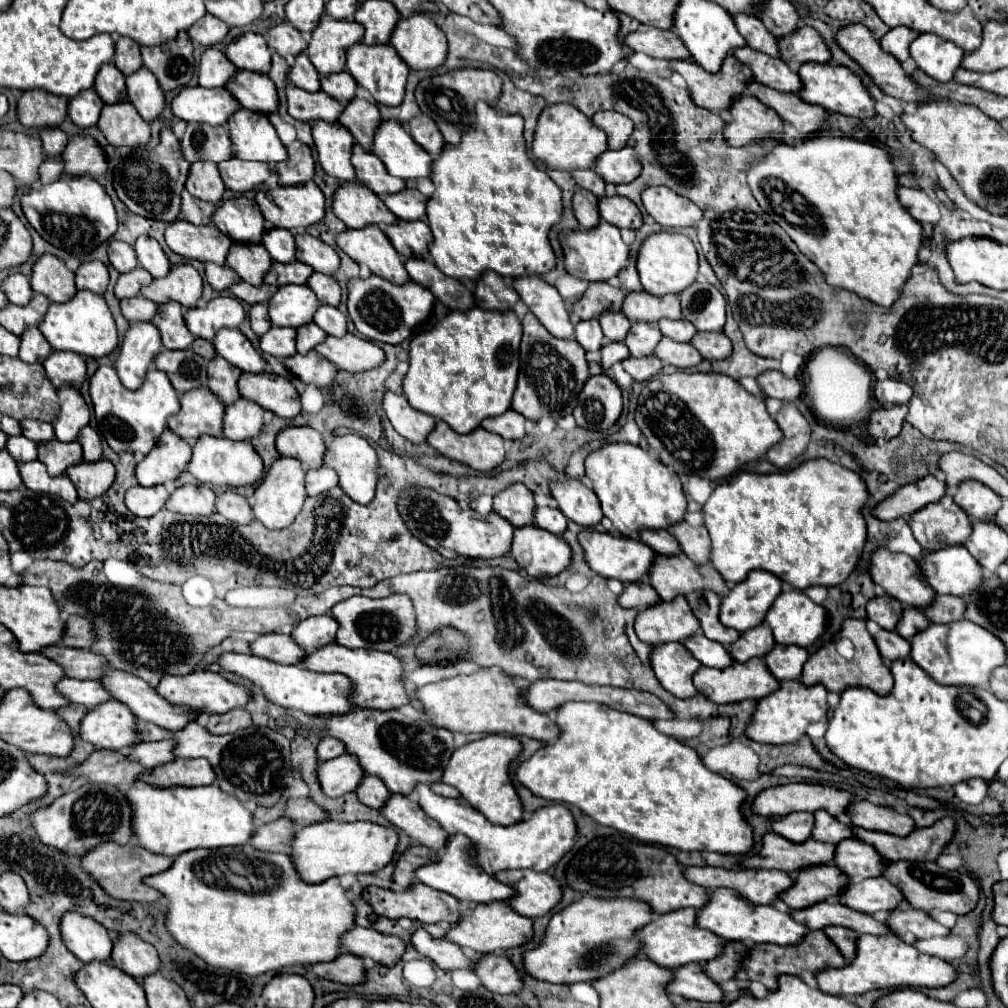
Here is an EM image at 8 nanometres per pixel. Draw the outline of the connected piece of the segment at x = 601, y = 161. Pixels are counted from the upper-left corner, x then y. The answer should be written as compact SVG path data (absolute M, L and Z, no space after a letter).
M624 147L620 151L604 151L604 155L596 157L594 171L606 183L620 185L634 181L640 175L642 165L636 157L636 151L632 147Z

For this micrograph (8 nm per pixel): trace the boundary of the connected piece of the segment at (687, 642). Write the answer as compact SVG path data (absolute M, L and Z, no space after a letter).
M696 633L688 639L684 639L684 647L706 667L726 669L728 663L732 665L732 659L730 659L730 653L726 651L726 647L716 641L710 641L702 633Z

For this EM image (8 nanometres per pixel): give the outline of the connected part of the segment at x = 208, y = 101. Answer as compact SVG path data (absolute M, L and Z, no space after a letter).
M182 87L174 97L172 115L190 123L208 123L208 125L226 125L230 115L240 109L240 103L226 91L226 89L204 89L196 87Z

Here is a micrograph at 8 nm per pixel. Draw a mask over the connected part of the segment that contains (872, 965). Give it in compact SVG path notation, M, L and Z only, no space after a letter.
M860 935L856 959L840 969L824 969L818 975L818 985L824 993L854 997L874 989L898 989L898 987L946 987L958 977L958 969L950 963L918 953L916 947L906 945L898 935Z

